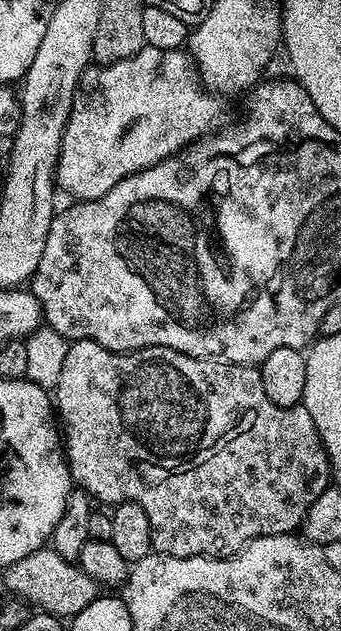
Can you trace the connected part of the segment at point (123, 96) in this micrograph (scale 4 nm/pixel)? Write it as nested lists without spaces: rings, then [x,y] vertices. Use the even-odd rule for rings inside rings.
[[[147,45],[128,60],[91,65],[82,74],[80,93],[74,99],[62,137],[62,151],[58,153],[56,171],[57,185],[61,189],[63,186],[74,200],[87,202],[104,196],[120,180],[155,166],[166,158],[173,158],[198,139],[207,137],[219,125],[218,117],[222,114],[222,106],[217,100],[200,81],[185,49],[161,50]]]

